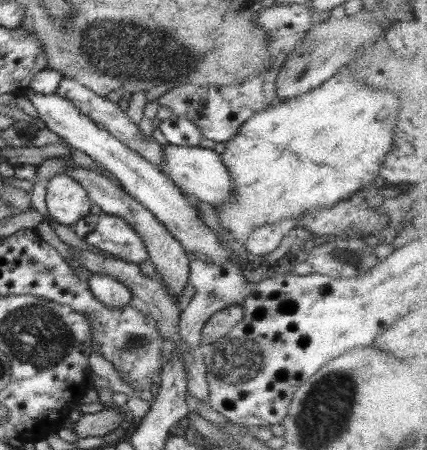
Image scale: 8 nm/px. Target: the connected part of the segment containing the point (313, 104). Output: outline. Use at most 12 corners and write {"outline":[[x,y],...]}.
{"outline":[[348,75],[219,153],[229,242],[370,186],[398,107]]}

